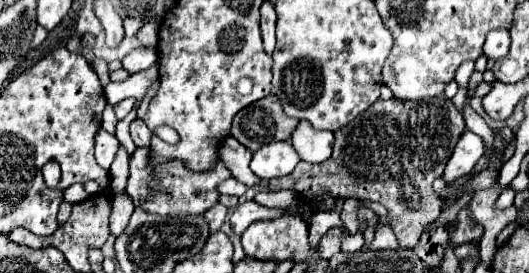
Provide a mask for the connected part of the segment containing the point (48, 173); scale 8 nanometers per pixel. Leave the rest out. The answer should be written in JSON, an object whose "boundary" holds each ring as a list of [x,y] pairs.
{"boundary":[[[56,161],[46,163],[42,168],[44,181],[49,188],[54,188],[59,182],[60,167]]]}

